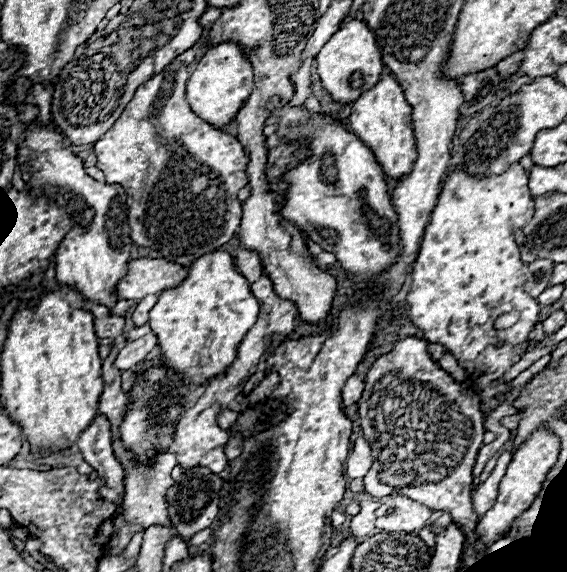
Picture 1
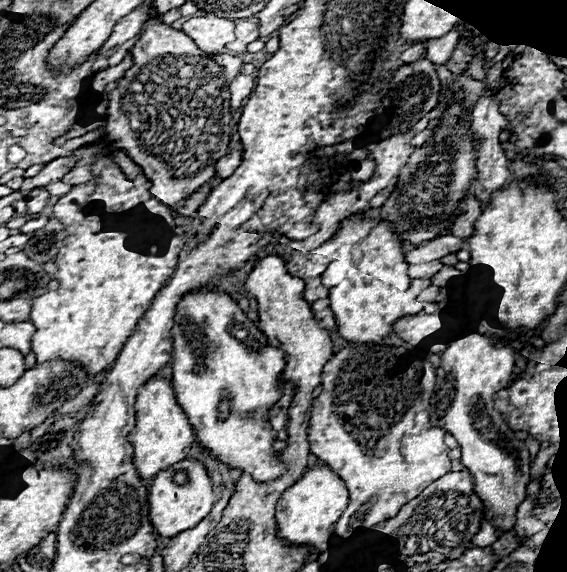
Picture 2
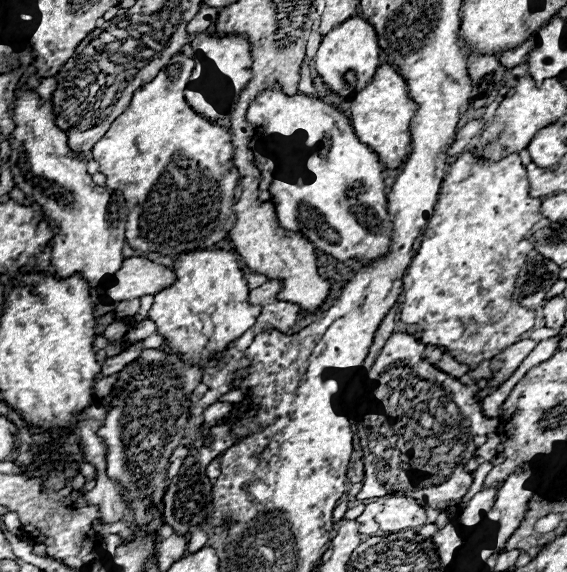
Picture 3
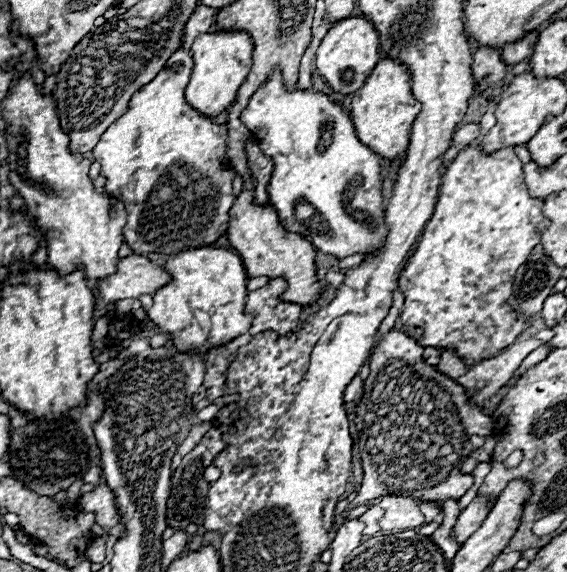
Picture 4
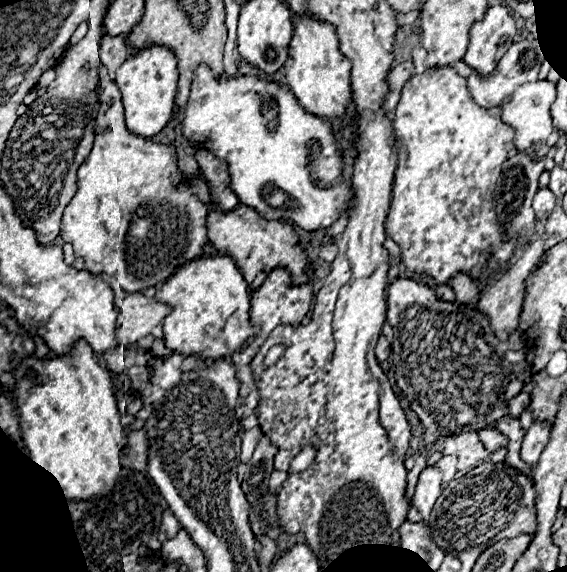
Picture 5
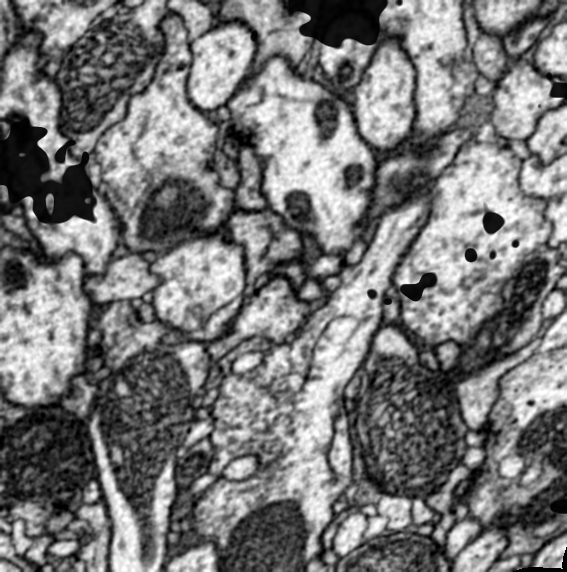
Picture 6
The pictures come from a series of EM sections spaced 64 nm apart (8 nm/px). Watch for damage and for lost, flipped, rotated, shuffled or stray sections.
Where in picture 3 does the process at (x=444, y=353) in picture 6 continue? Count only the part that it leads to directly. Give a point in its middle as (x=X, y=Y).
(x=449, y=365)

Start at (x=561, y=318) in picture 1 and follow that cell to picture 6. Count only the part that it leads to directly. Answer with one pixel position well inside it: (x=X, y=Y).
(x=554, y=305)

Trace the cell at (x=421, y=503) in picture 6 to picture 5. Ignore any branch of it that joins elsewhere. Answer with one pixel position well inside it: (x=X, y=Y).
(x=491, y=438)

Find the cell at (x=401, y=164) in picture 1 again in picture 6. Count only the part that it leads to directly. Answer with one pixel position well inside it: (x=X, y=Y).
(x=385, y=98)

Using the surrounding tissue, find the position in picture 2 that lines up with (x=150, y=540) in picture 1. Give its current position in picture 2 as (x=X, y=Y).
(x=460, y=63)

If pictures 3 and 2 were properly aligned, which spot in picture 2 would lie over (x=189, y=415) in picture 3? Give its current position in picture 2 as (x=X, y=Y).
(x=393, y=176)

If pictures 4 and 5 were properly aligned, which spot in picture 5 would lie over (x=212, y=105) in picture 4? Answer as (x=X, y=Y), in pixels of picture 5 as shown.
(x=155, y=128)

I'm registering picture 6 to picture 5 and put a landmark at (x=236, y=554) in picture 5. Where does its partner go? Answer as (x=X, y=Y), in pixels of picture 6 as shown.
(x=146, y=534)

